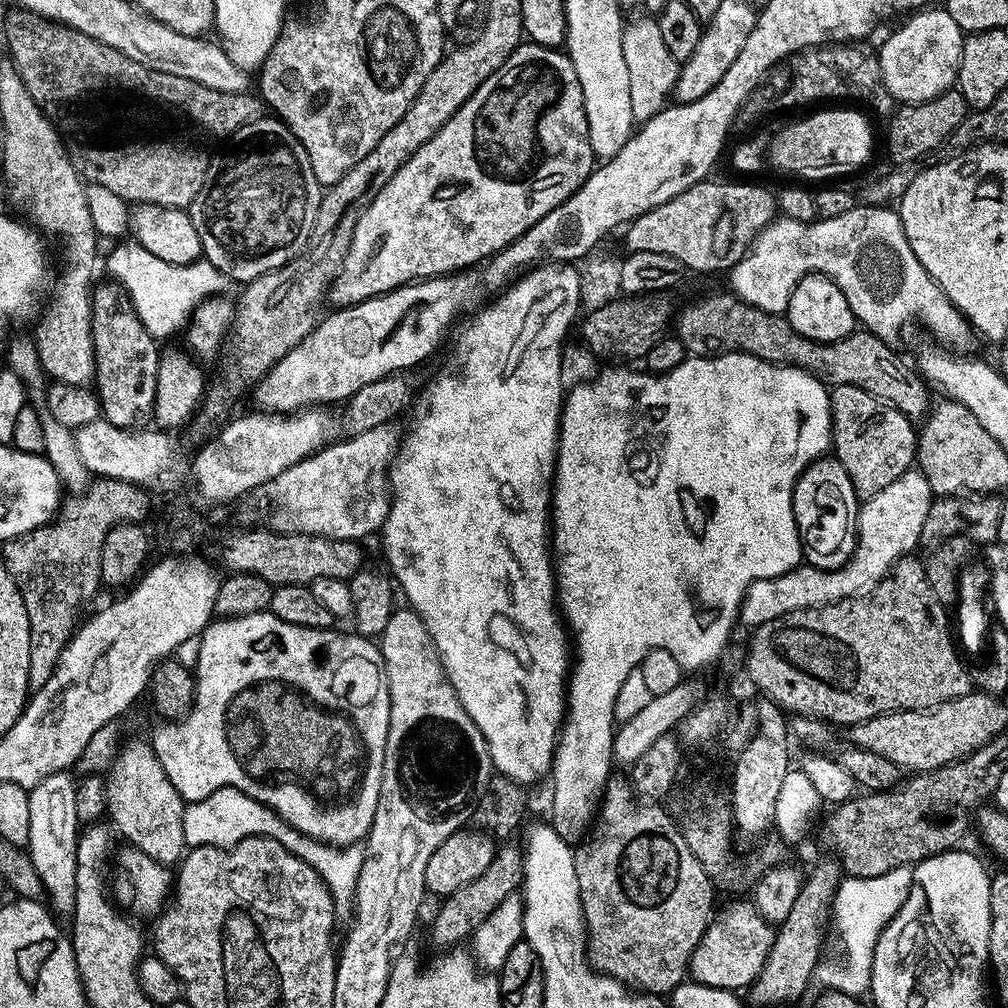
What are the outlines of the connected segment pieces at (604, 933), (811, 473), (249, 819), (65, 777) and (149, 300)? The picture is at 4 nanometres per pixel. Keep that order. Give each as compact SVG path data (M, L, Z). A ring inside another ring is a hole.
M609 779L604 790L594 831L575 849L578 886L587 924L587 955L596 971L612 976L632 990L663 997L689 975L694 950L714 916L714 880L702 862L698 862L694 850L690 850L681 825L677 821L675 824L659 808L659 803L638 798L631 779L616 779Z
M835 458L812 461L796 483L792 505L807 563L823 572L841 568L854 554L858 539L858 521L862 516L862 504L846 474L846 466L842 466L842 462Z
M215 788L206 798L191 801L185 807L182 818L182 830L184 831L184 843L188 848L201 848L202 846L214 846L215 848L231 848L233 844L242 842L251 836L273 836L278 842L282 842L296 856L300 856L309 866L323 878L324 884L330 890L332 901L337 909L344 910L353 903L353 896L356 893L356 883L359 880L359 872L362 870L365 849L360 846L333 846L310 836L303 836L300 832L277 816L267 804L260 804L254 798L250 798L242 790L237 788Z
M55 772L28 792L30 834L26 851L34 862L34 870L38 870L42 878L47 903L56 914L72 914L76 909L76 871L80 865L76 855L82 821L76 801L77 781L70 777L68 772Z
M130 240L107 256L106 270L127 295L129 292L129 301L140 321L157 340L172 335L178 327L181 329L199 304L219 295L226 285L224 274L205 258L190 264L172 264Z

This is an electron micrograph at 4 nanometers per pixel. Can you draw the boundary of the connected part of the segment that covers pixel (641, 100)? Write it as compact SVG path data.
M644 18L648 20L631 20L629 19L624 26L624 41L622 42L622 50L624 51L624 57L626 58L626 68L630 70L630 106L632 107L632 119L636 122L643 122L651 119L652 116L656 116L661 112L664 107L669 103L670 97L676 91L676 83L680 78L680 70L682 67L681 61L676 60L673 54L666 48L665 39L662 38L662 30L659 29L657 21L652 18Z

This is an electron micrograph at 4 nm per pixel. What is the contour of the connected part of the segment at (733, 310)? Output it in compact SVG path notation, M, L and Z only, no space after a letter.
M735 294L727 295L712 296L709 300L690 304L681 316L679 313L675 317L675 335L688 354L711 357L735 352L750 354L785 368L800 368L811 376L817 376L825 386L858 386L874 394L874 398L897 408L907 420L923 422L928 419L932 409L928 381L919 371L908 373L907 366L895 352L897 349L874 333L857 330L845 340L820 344L798 334L787 315L755 308Z

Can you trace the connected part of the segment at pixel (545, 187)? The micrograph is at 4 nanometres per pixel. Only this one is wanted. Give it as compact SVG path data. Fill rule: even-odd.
M566 70L562 74L566 78L564 98L556 104L556 108L544 118L540 126L546 152L550 154L546 158L548 164L542 166L542 170L534 180L506 182L506 164L502 164L504 168L502 180L496 180L496 172L498 172L496 168L494 168L494 180L492 180L494 152L488 152L488 150L494 150L492 144L494 128L488 128L490 126L488 120L482 122L480 112L486 102L486 96L498 84L498 78L486 78L486 82L482 82L482 86L478 86L473 96L450 118L450 122L446 122L446 126L442 126L442 130L438 130L438 134L434 134L430 142L423 144L396 171L394 178L390 178L390 182L382 185L375 196L369 200L364 213L356 223L350 250L342 262L340 273L331 286L331 303L333 300L333 305L348 308L351 304L393 292L395 288L401 288L404 284L431 280L433 276L447 276L471 269L476 266L472 264L479 265L501 252L506 246L510 246L519 236L533 228L538 221L546 218L550 210L554 210L562 202L571 198L593 172L598 158L592 152L589 137L584 140L568 140L568 138L588 136L588 130L582 130L582 132L578 130L580 112L584 104L578 74L575 70Z

